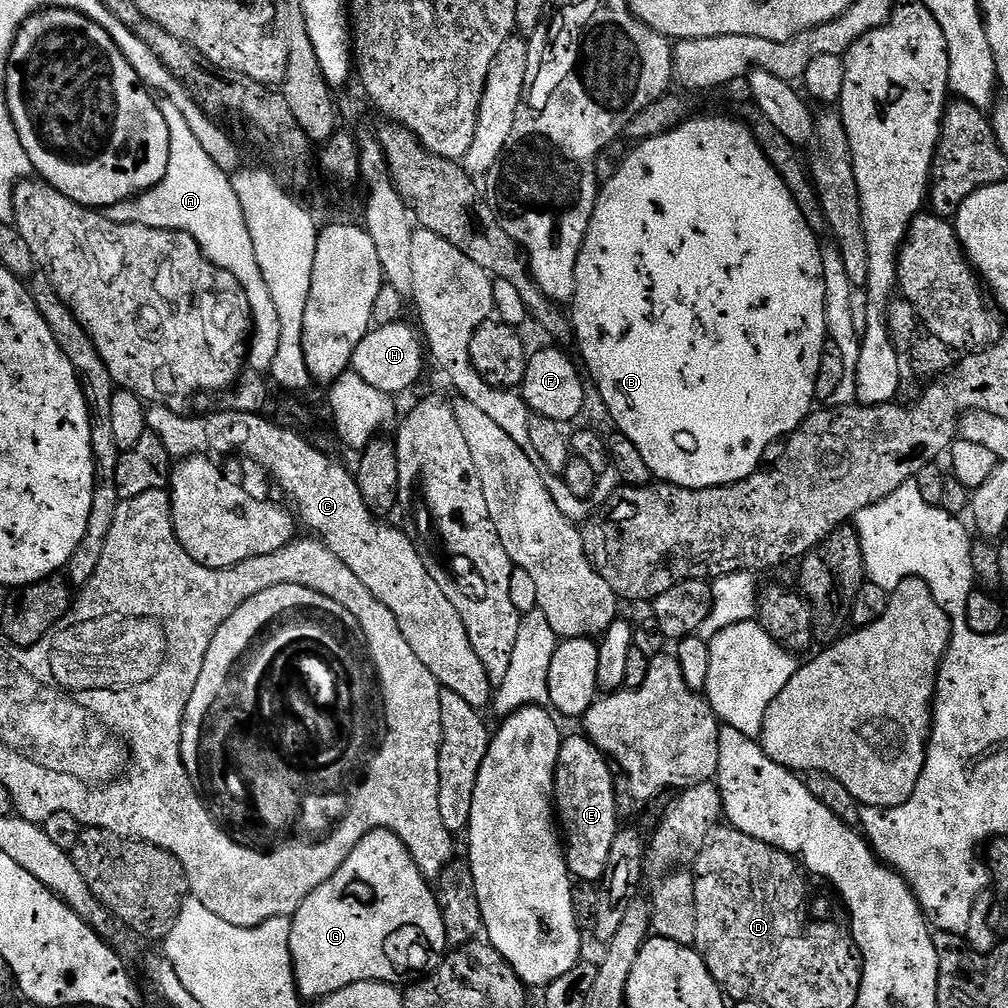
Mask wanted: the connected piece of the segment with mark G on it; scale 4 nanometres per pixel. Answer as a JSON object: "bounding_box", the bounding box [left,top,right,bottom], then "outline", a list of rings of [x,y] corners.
{"bounding_box":[290,828,449,1002],"outline":[[[375,828],[370,834],[366,834],[366,838],[362,838],[362,842],[358,842],[358,846],[354,846],[350,858],[346,858],[346,862],[342,862],[340,869],[329,880],[322,882],[322,886],[318,886],[318,890],[314,890],[314,894],[310,894],[310,898],[306,898],[306,902],[302,902],[302,906],[298,906],[298,910],[290,919],[292,921],[290,954],[292,955],[292,969],[296,975],[296,991],[305,1001],[309,1000],[309,1002],[315,1002],[322,996],[334,994],[354,982],[366,982],[367,980],[415,982],[428,975],[430,969],[445,955],[446,949],[449,947],[437,893],[434,891],[433,885],[421,874],[408,847],[388,828]]]}

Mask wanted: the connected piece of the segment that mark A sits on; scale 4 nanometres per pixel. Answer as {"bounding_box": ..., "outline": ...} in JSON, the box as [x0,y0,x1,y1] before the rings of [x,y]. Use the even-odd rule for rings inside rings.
{"bounding_box":[119,99,282,373],"outline":[[[161,99],[159,105],[162,118],[166,118],[166,126],[170,130],[170,158],[166,174],[162,182],[140,193],[134,202],[119,205],[119,219],[147,228],[165,228],[171,232],[190,234],[209,262],[236,276],[236,281],[248,295],[251,327],[254,334],[256,332],[256,337],[253,335],[250,340],[250,364],[255,371],[267,373],[272,367],[274,354],[278,354],[282,325],[278,322],[278,306],[274,306],[274,298],[270,298],[270,286],[266,286],[258,258],[254,258],[254,242],[250,238],[238,194],[234,194],[230,177],[214,166],[206,150],[202,150],[201,144],[194,139],[186,114],[182,114],[182,110],[169,100]]]}

